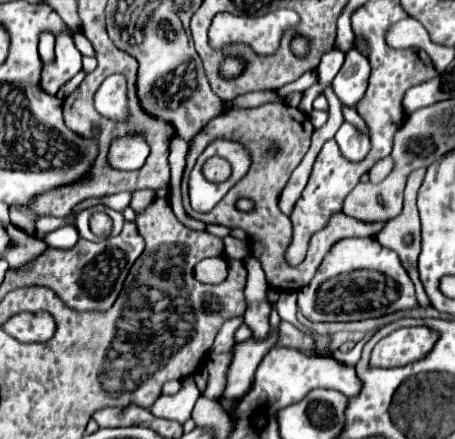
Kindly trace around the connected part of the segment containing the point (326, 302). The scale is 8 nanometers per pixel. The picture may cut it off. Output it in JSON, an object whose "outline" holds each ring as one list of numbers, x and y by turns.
{"outline":[[343,238,331,246,325,254,315,278,299,290,299,310,311,322,353,322,353,320,367,320,379,318,385,314,393,314,397,310,411,310,417,308,417,298,413,290,413,282,407,276,405,268,399,262,399,256,385,246,379,246,377,238]]}

